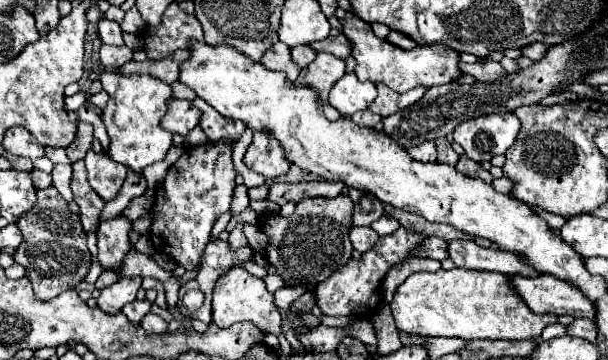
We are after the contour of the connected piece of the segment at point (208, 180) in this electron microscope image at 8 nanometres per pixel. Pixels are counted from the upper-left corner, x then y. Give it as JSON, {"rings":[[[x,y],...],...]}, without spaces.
{"rings":[[[228,141],[186,147],[182,157],[168,169],[160,189],[156,189],[154,207],[150,213],[150,239],[154,249],[174,259],[186,271],[198,269],[202,251],[212,241],[212,227],[216,219],[230,209],[236,187],[234,179],[236,169],[232,163],[232,145]]]}

